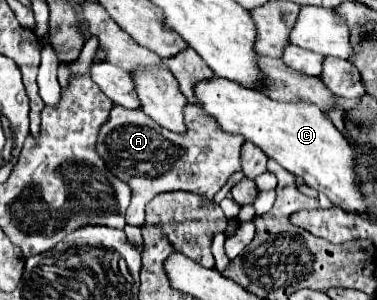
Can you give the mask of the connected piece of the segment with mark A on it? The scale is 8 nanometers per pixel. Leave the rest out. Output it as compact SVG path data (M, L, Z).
M187 104L185 108L185 122L187 134L179 136L163 130L141 110L123 110L123 106L115 106L109 120L103 124L97 150L107 162L107 168L133 190L133 198L127 208L129 226L143 226L145 206L161 192L183 190L213 200L227 180L235 172L241 172L241 146L245 142L241 134L227 134L219 128L215 118L193 104Z

